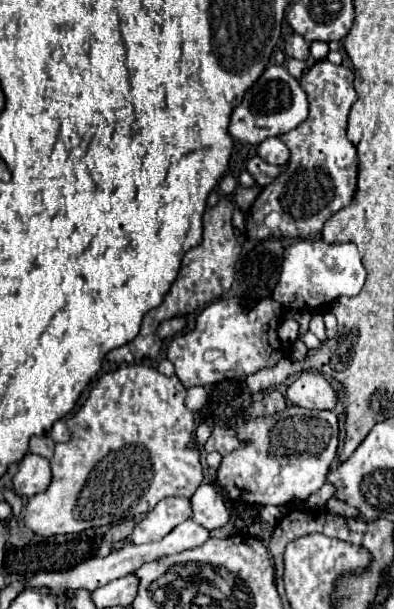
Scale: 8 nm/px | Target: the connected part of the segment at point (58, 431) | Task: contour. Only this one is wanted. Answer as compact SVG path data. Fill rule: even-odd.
M63 419L53 425L53 429L49 431L49 437L51 437L55 443L65 443L65 441L71 439L71 437L69 437L69 431L67 431L67 425L65 425Z

